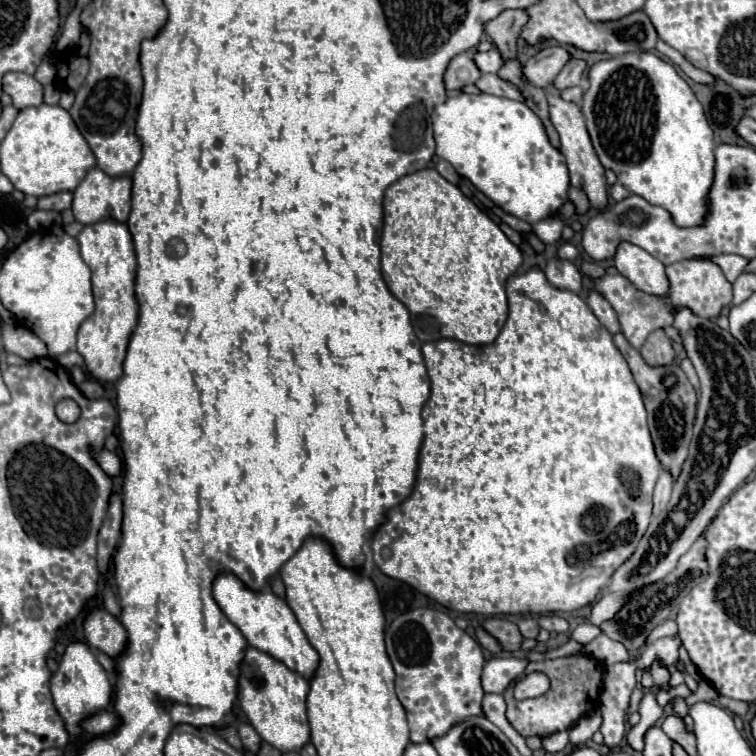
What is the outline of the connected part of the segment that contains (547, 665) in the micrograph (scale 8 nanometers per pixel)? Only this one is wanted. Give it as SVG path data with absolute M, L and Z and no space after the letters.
M572 655L572 657L562 657L562 659L546 659L540 663L530 663L526 667L526 673L544 673L550 679L550 689L548 693L534 697L534 699L524 699L516 701L512 695L512 687L504 691L506 699L506 717L510 725L522 735L522 737L546 737L556 731L570 729L576 725L576 721L592 711L596 707L596 699L600 695L600 683L602 683L602 665L588 657L588 655Z

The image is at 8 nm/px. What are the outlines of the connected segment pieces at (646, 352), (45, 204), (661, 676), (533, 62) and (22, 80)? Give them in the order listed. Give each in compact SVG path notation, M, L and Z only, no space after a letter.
M656 329L650 333L650 337L646 339L646 343L640 349L640 355L644 357L644 361L650 367L660 367L660 365L668 365L674 361L674 349L672 349L672 341L668 339L668 335L662 329Z
M62 191L46 197L38 197L38 209L54 209L54 211L64 211L72 205L72 193Z
M654 661L654 663L650 665L650 673L652 673L652 677L654 677L654 683L656 683L662 691L668 691L668 689L670 689L670 685L668 685L668 681L670 681L670 671L668 671L666 665L662 665L662 661Z
M546 47L538 55L530 57L526 65L522 65L522 73L530 85L546 89L548 85L552 85L568 59L570 55L562 47Z
M6 73L2 79L2 89L12 97L16 109L38 107L42 103L42 85L26 73Z

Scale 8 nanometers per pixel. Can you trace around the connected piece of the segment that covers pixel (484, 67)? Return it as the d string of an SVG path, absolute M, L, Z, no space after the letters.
M490 49L486 53L474 53L474 61L482 73L498 73L504 65L504 57L496 49Z

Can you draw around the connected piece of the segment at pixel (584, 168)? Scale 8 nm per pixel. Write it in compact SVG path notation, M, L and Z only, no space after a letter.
M550 91L548 93L548 103L550 103L550 121L556 127L558 135L560 135L560 149L566 157L568 163L568 171L570 171L570 181L572 187L578 187L586 193L590 205L598 211L604 211L604 207L608 205L608 185L606 185L606 169L600 165L596 151L592 149L588 131L586 131L586 121L582 115L582 109L576 103L564 101L560 99L558 93Z

